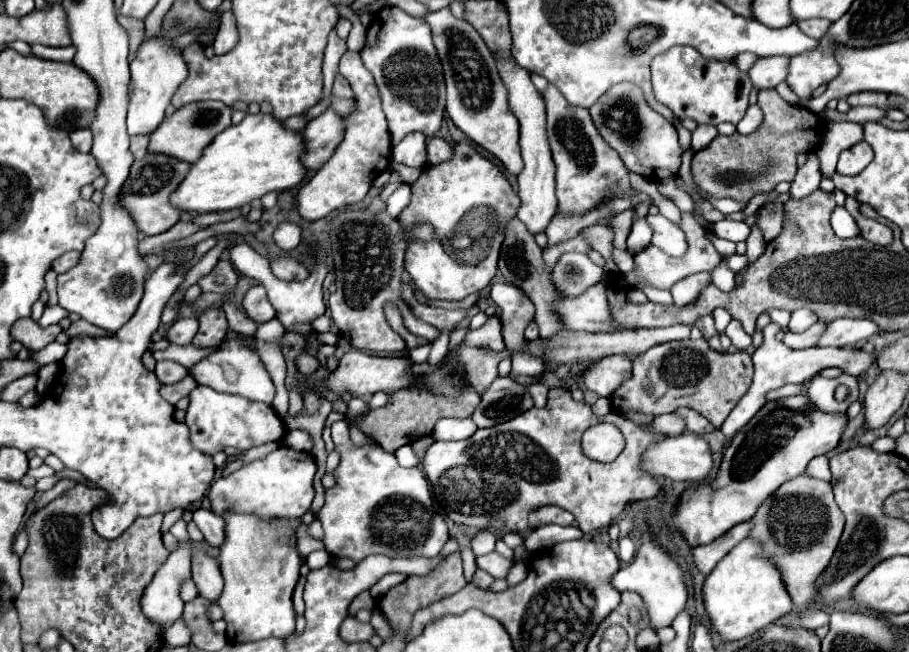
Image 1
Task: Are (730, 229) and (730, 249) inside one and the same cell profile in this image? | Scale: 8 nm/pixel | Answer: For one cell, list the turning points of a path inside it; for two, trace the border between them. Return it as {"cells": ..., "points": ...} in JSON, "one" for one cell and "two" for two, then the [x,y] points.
{"cells":"two","points":[[711,230],[718,238],[726,239],[728,241],[736,243]]}

